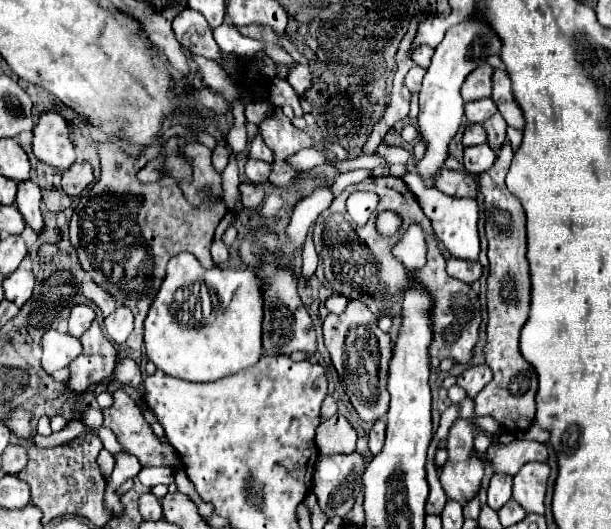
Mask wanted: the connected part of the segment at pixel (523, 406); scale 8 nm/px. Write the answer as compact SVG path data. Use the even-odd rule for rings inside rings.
M509 141L499 149L497 161L479 177L479 191L487 205L487 241L489 241L489 277L487 277L487 339L483 347L485 363L493 371L493 379L475 397L475 411L481 417L493 417L505 433L521 433L535 419L535 369L519 353L519 331L529 315L529 267L525 259L525 213L515 195L505 185L505 175L513 159Z

